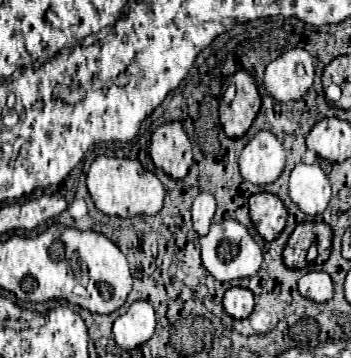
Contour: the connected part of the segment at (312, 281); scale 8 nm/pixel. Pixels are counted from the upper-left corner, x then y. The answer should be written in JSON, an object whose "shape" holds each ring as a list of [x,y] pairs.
{"shape":[[[321,270],[307,272],[299,280],[299,292],[301,292],[301,296],[305,296],[313,302],[327,302],[333,296],[333,286],[331,286],[329,274],[321,272]]]}

